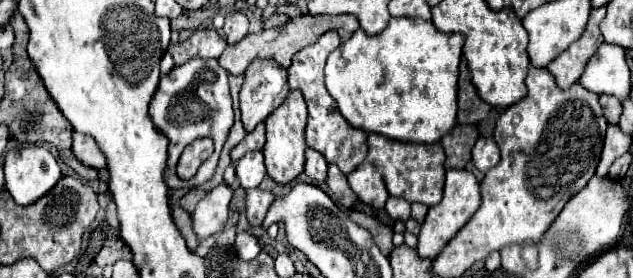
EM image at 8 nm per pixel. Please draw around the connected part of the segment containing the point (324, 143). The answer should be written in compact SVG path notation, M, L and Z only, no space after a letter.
M328 31L324 33L314 45L304 47L302 51L298 51L298 55L292 59L292 65L288 67L288 83L290 89L300 89L306 105L308 105L308 125L306 125L306 145L310 149L320 151L328 163L334 163L340 167L340 171L344 175L352 173L364 159L368 153L366 147L366 133L360 129L354 129L346 123L346 119L340 115L336 101L328 95L328 89L324 85L324 63L328 59L328 55L340 45L340 37L336 31Z

